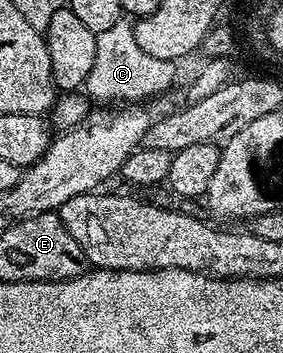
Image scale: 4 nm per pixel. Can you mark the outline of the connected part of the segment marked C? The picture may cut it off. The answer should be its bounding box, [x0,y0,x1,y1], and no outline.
[85,20,176,103]

